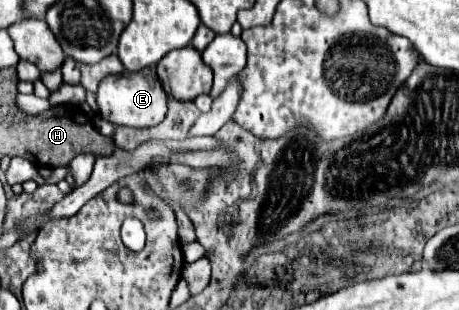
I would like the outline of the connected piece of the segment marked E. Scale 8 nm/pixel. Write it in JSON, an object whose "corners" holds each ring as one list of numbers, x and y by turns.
{"corners":[[145,67,137,73,123,71,121,75,105,77,105,81,101,81,99,91,97,91,97,105,99,105,101,117,107,119,109,123,143,129,143,127,153,127,163,121,167,113,167,93,161,87,161,81,155,69]]}

